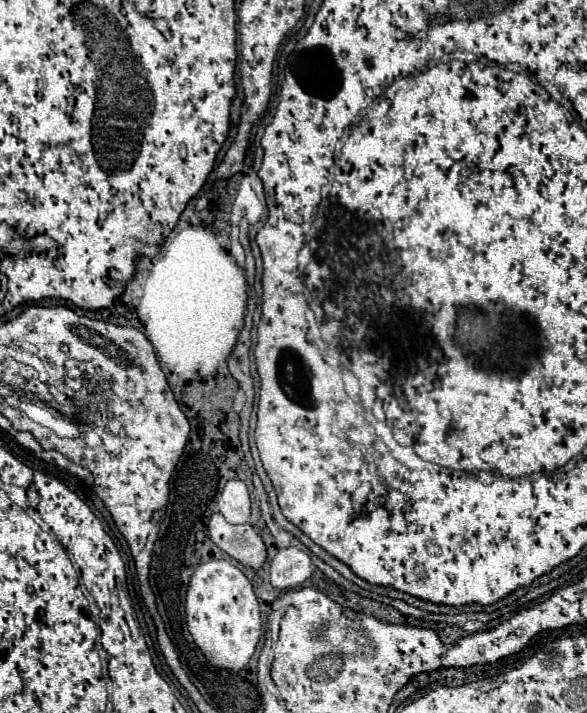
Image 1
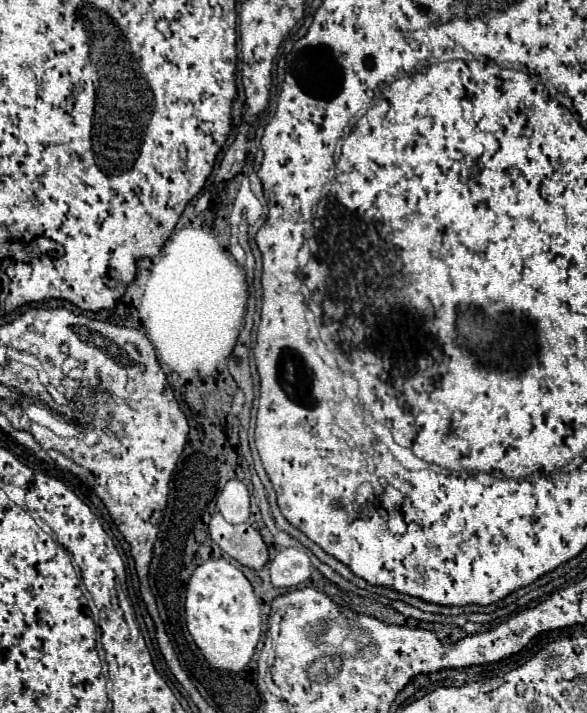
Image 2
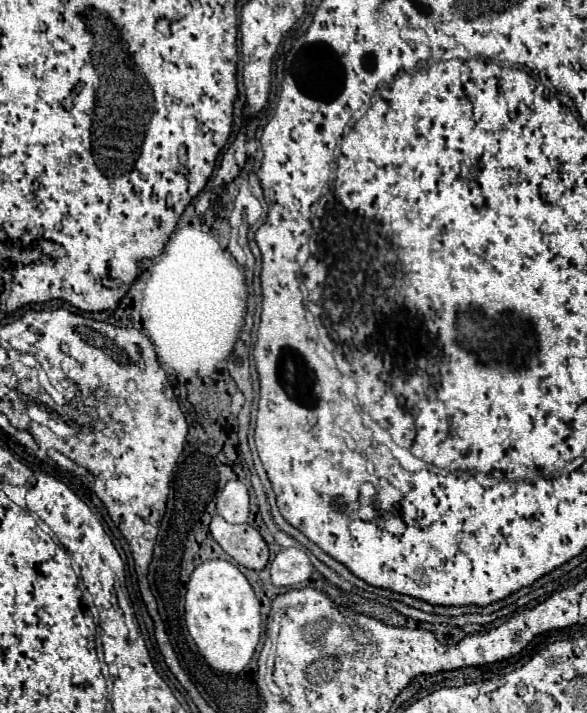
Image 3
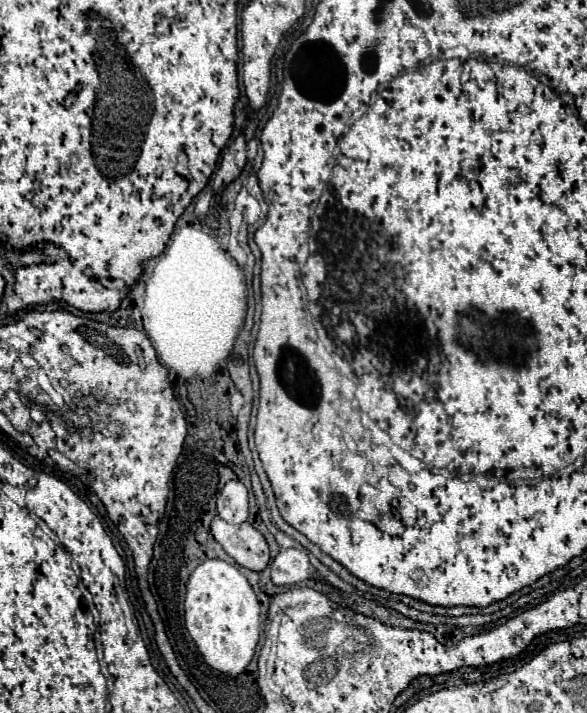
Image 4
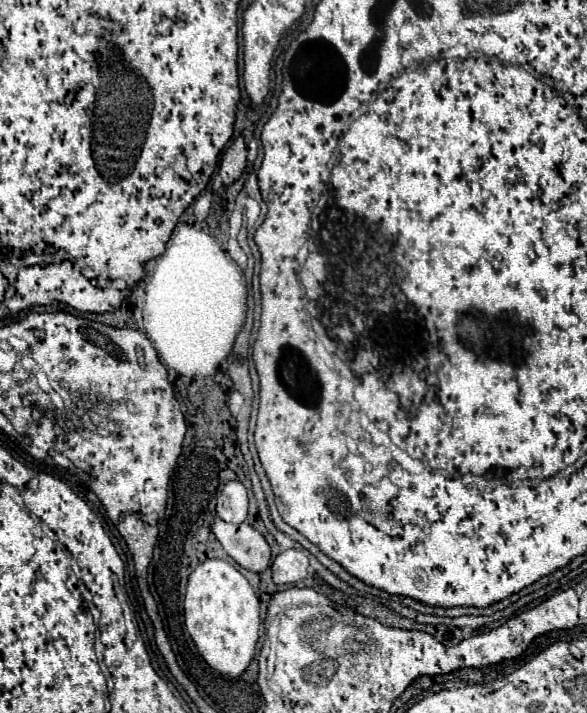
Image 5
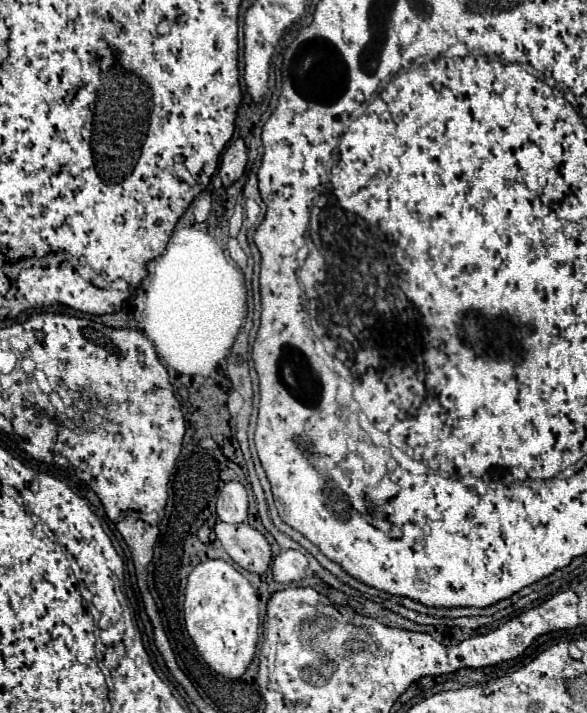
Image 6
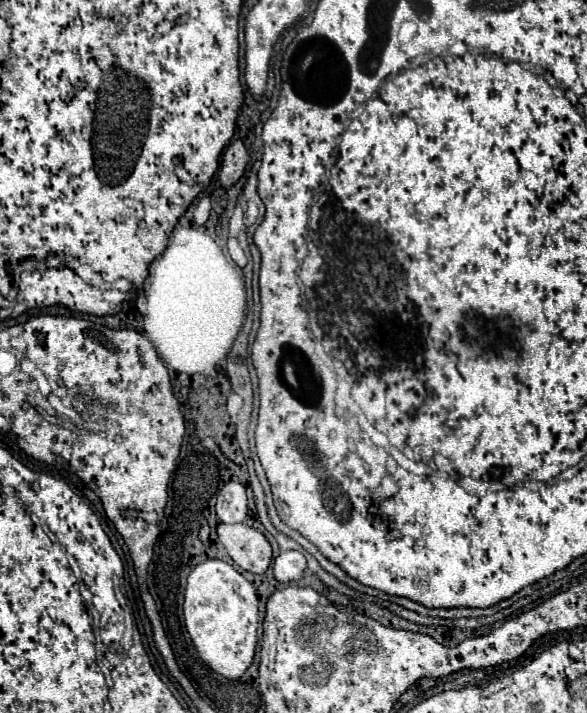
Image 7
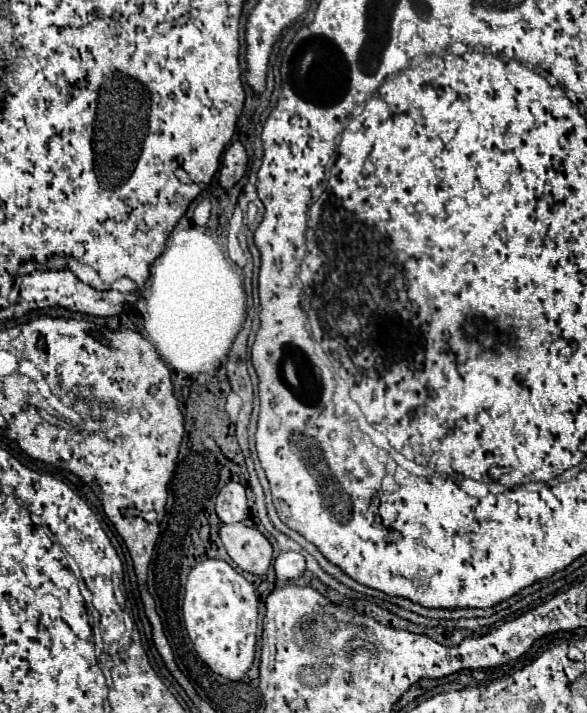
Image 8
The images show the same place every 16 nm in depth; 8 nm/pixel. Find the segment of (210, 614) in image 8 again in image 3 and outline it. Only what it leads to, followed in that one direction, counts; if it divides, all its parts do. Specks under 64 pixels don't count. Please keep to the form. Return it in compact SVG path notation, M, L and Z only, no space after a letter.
M206 560L186 585L185 621L204 660L226 674L240 674L254 656L260 638L260 602L246 576L226 560Z

